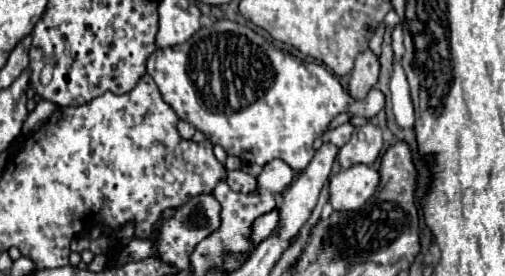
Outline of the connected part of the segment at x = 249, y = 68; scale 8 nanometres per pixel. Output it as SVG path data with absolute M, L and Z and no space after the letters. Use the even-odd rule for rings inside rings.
M218 20L218 22L214 22L214 24L208 26L208 28L200 28L200 30L198 30L190 40L186 40L184 44L170 46L170 48L160 48L160 50L152 52L150 58L148 58L148 74L154 78L154 82L156 82L158 88L160 88L162 98L174 108L174 112L178 114L178 118L190 122L190 124L192 124L196 130L200 130L212 144L220 144L230 156L240 158L244 164L254 162L254 164L258 164L258 166L264 166L264 164L268 164L270 160L280 158L280 160L284 160L294 172L304 172L304 168L310 164L310 160L312 160L312 156L314 156L312 142L314 142L318 136L324 134L324 130L328 128L328 124L330 124L338 114L348 112L348 114L354 114L354 116L372 118L372 116L376 116L376 114L384 108L384 94L382 94L380 90L372 88L364 100L356 100L356 98L352 98L352 96L342 88L342 84L338 82L338 78L336 78L334 74L330 74L324 66L314 64L314 62L310 62L310 66L308 66L304 60L300 60L298 56L294 56L294 54L290 54L290 52L286 52L286 50L274 46L274 44L268 42L264 36L256 34L252 28L242 26L242 24L238 24L238 22L232 22L232 20Z

